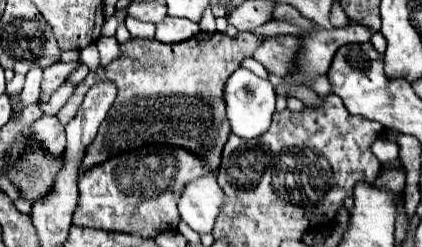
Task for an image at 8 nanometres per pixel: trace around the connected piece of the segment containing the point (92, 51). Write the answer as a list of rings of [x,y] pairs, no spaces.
[[[91,44],[80,50],[80,60],[89,66],[91,73],[94,73],[97,66],[100,64],[99,51],[96,44]]]

